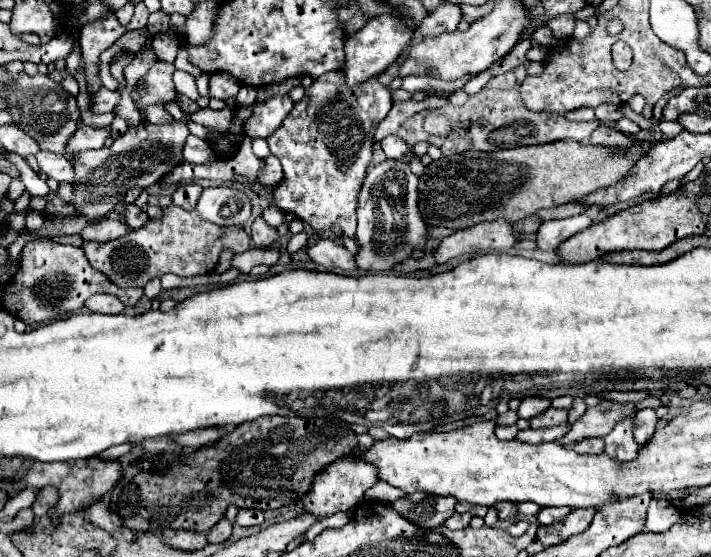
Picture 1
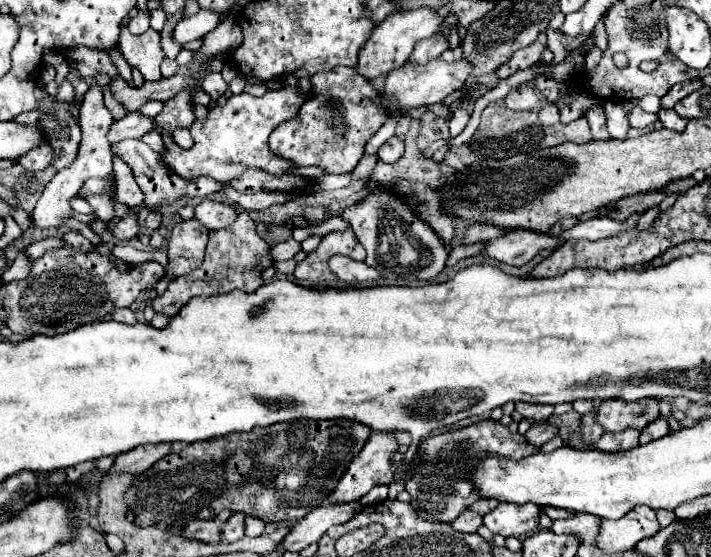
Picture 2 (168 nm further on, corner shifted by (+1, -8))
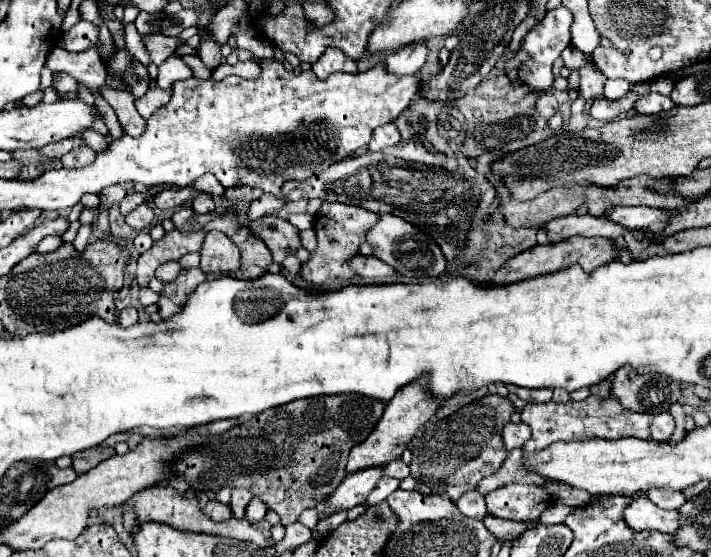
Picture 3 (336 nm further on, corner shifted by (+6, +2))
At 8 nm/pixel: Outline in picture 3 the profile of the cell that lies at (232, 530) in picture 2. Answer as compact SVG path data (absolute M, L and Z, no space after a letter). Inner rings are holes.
M234 488L232 490L230 506L232 506L232 512L234 512L236 518L244 518L244 510L246 510L246 506L252 498L254 498L254 494L250 490L244 490L244 488Z

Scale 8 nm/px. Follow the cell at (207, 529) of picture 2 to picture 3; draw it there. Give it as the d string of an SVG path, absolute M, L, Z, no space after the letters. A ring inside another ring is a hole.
M210 500L206 506L204 506L206 514L210 514L210 518L214 518L216 522L222 522L226 518L232 518L232 510L228 504L222 504L218 500Z

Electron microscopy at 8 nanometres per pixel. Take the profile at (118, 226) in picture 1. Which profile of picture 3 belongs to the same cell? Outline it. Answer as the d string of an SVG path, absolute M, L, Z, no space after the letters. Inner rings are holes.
M144 202L144 204L140 204L138 208L134 208L128 216L126 216L126 222L132 226L132 228L136 228L136 230L144 230L144 228L148 228L148 226L152 226L154 224L154 208L148 204L148 202Z

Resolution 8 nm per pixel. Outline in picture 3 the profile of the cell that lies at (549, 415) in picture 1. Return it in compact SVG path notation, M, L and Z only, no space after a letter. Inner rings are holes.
M508 422L502 432L502 442L504 442L504 448L508 452L512 452L514 448L520 448L524 442L528 442L530 436L532 436L532 430L524 422L520 422L520 424Z

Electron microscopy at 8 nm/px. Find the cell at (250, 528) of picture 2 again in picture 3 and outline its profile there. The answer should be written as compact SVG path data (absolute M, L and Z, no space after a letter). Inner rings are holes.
M254 498L250 504L248 504L248 508L246 508L246 520L248 522L252 522L252 524L256 524L256 522L260 522L264 516L266 516L266 504L260 500L260 498Z

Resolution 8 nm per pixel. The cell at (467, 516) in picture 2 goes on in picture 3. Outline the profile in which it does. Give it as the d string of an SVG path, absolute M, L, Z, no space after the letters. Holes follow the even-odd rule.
M470 490L470 492L462 494L462 498L458 498L456 506L468 518L484 520L484 516L486 516L486 502L484 502L484 496L478 490Z

